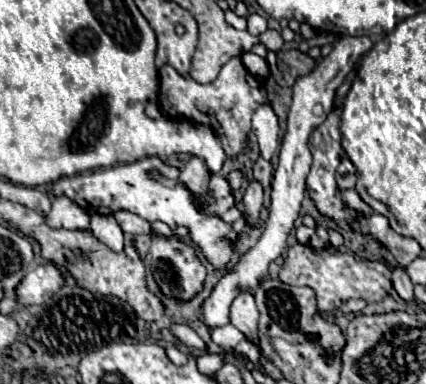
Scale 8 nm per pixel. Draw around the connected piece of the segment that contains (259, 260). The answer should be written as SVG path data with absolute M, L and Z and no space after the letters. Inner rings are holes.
M340 36L332 48L332 52L312 70L312 74L306 74L304 78L296 80L294 86L294 96L292 96L292 106L288 114L288 130L282 138L282 148L280 148L280 162L274 172L274 182L272 182L272 206L270 206L270 218L266 222L266 230L252 246L248 252L244 252L238 262L228 270L218 284L214 286L212 294L202 302L202 316L204 324L214 330L230 322L230 304L234 302L236 294L242 294L250 288L256 288L262 278L268 274L270 262L274 262L278 256L282 256L288 248L288 234L294 228L294 220L298 218L300 204L304 200L304 190L306 190L306 176L312 164L312 154L308 148L308 138L316 126L322 124L324 116L332 110L334 102L334 92L336 88L344 82L344 78L352 72L352 68L358 64L358 60L372 48L372 40L368 36ZM320 104L324 108L324 116L316 116L312 108Z

